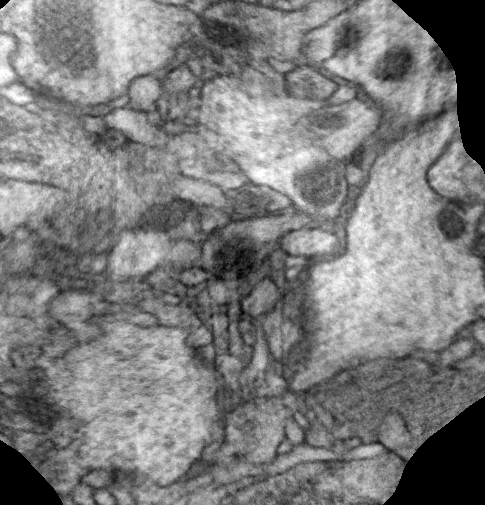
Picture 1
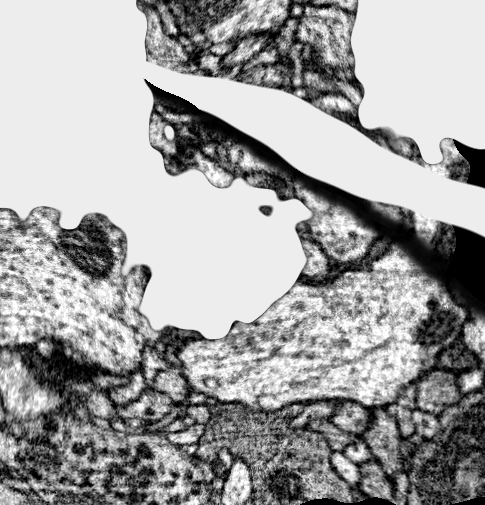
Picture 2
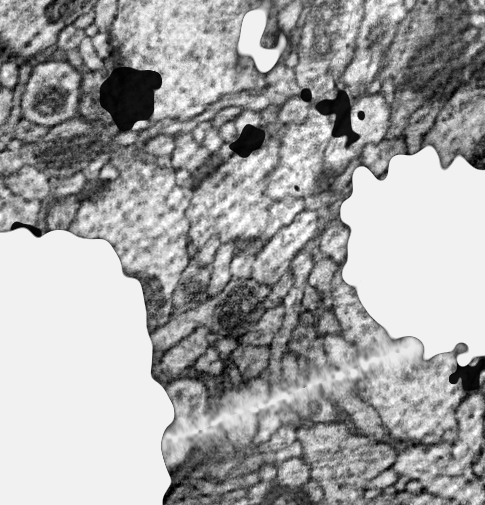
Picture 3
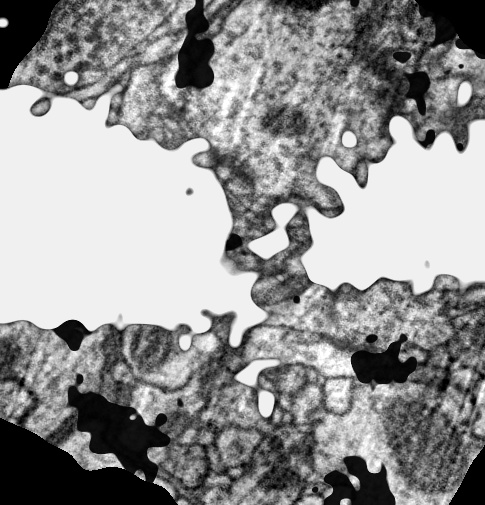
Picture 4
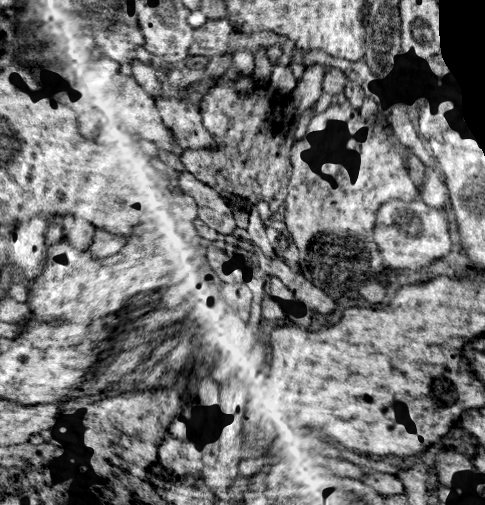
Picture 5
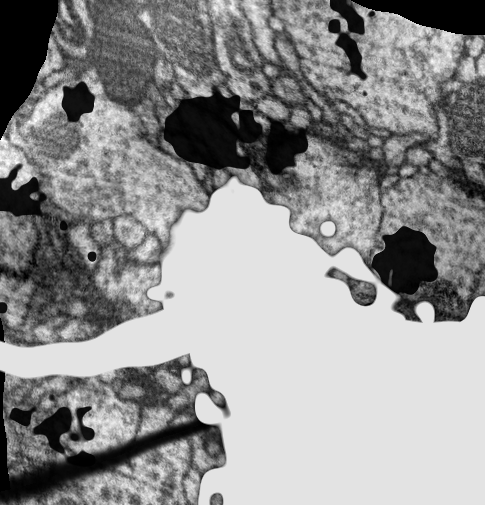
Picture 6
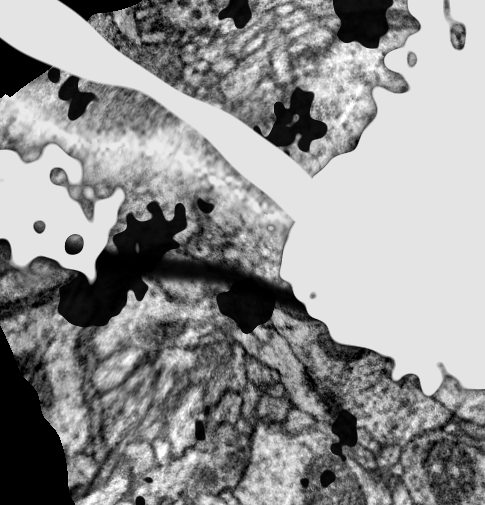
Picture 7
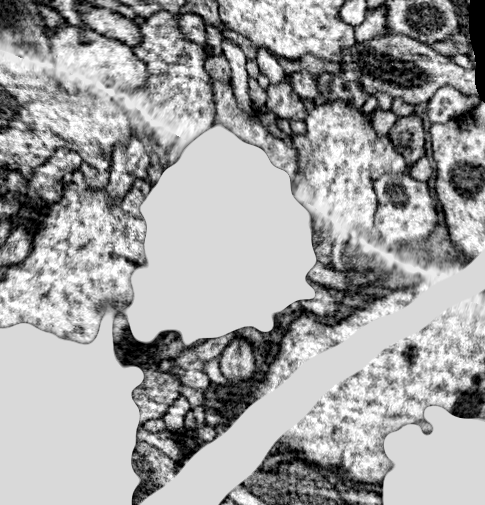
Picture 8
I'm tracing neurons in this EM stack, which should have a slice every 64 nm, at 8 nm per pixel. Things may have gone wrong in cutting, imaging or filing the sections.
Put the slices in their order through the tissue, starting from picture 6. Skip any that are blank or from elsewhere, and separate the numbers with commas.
6, 5, 3, 8, 1, 4, 7, 2

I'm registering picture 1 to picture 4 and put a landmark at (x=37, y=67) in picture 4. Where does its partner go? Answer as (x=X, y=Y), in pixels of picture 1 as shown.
(x=356, y=491)

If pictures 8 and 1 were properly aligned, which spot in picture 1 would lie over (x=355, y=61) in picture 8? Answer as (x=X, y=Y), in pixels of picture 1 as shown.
(x=211, y=37)

